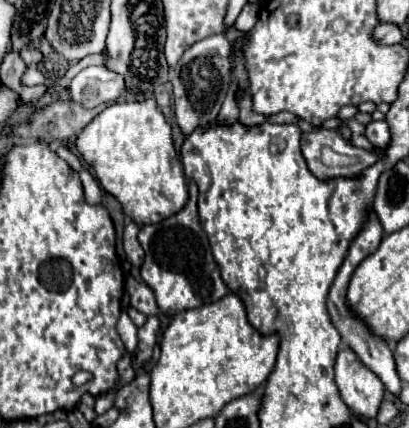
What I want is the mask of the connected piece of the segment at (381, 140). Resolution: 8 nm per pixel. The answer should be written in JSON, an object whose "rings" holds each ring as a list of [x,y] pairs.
{"rings":[[[371,121],[371,123],[367,125],[365,135],[367,135],[367,139],[369,139],[375,147],[379,147],[379,149],[385,147],[385,145],[389,143],[389,139],[391,139],[391,133],[389,133],[389,127],[387,127],[385,121]]]}

